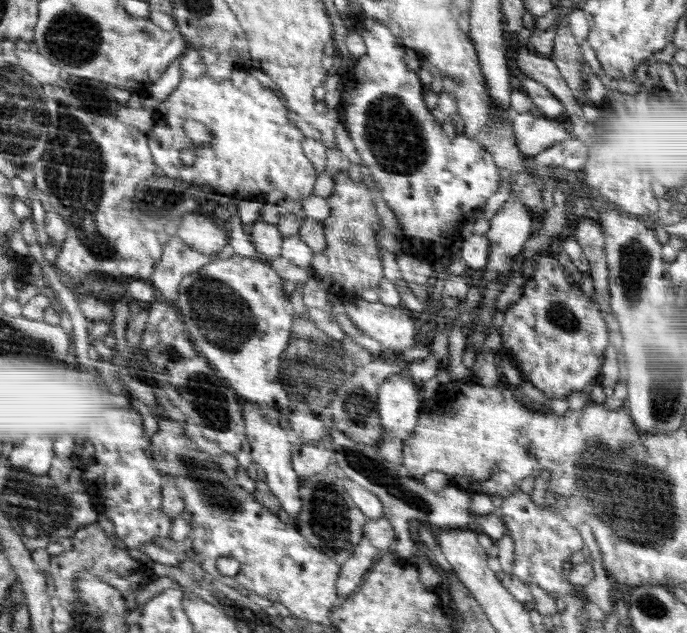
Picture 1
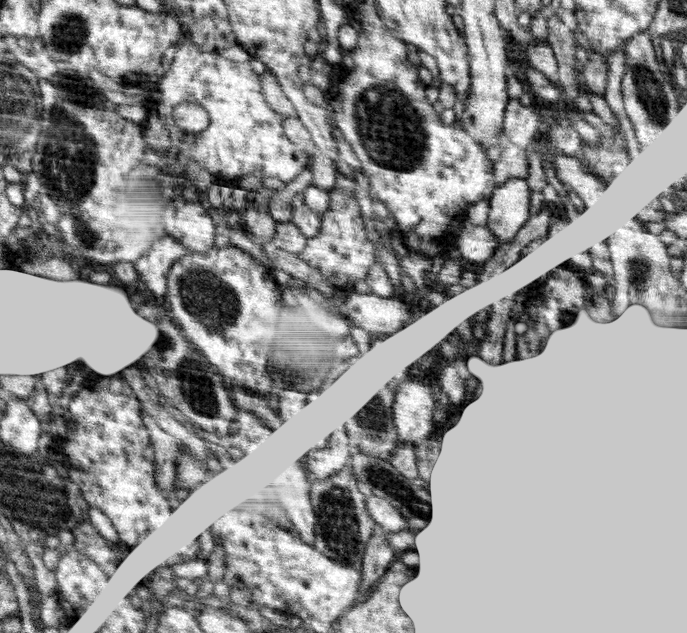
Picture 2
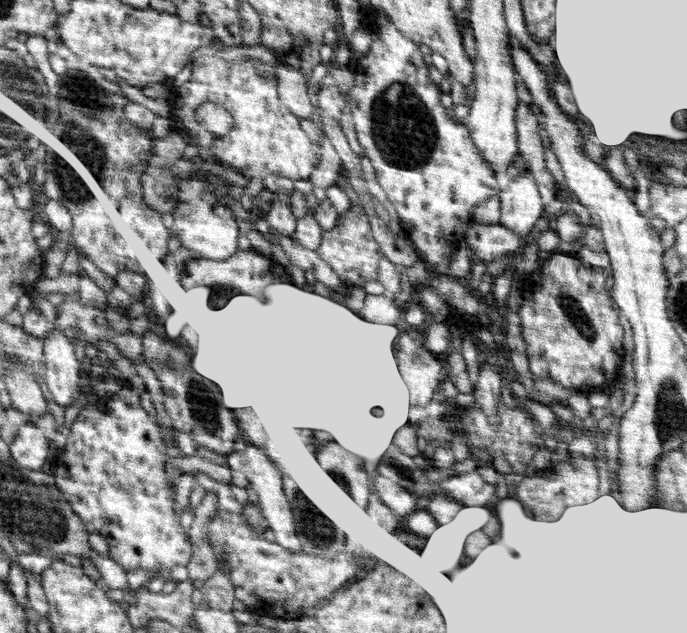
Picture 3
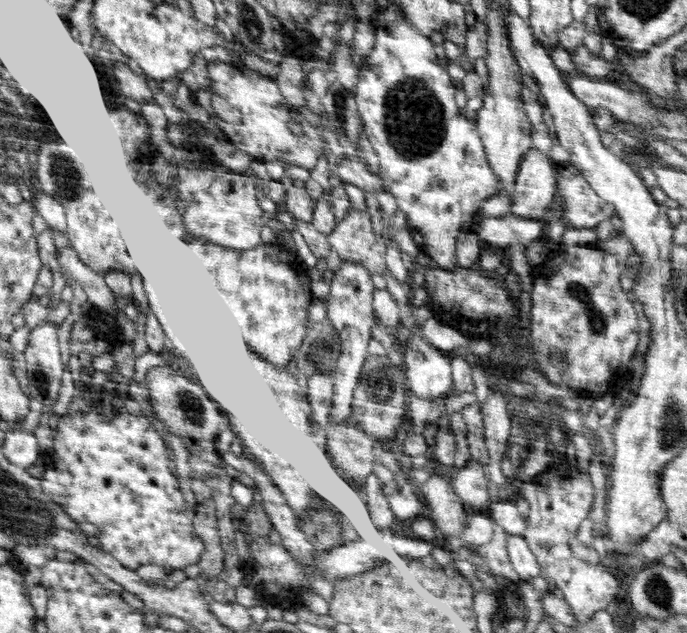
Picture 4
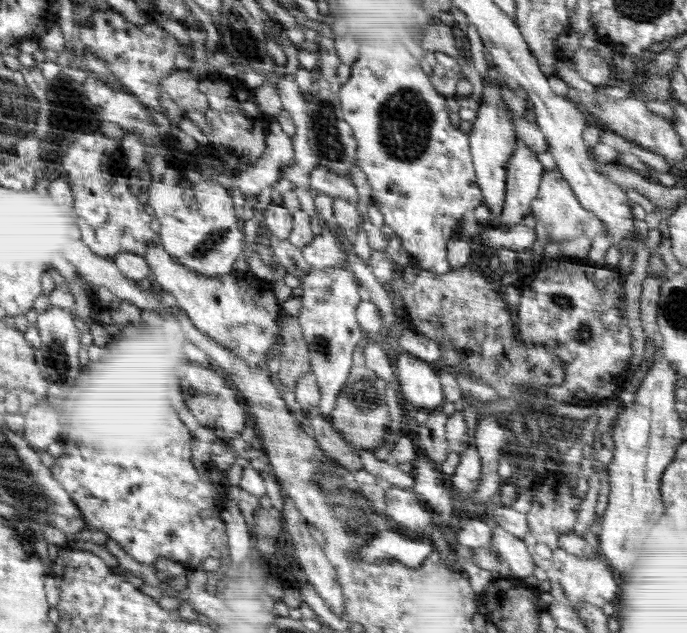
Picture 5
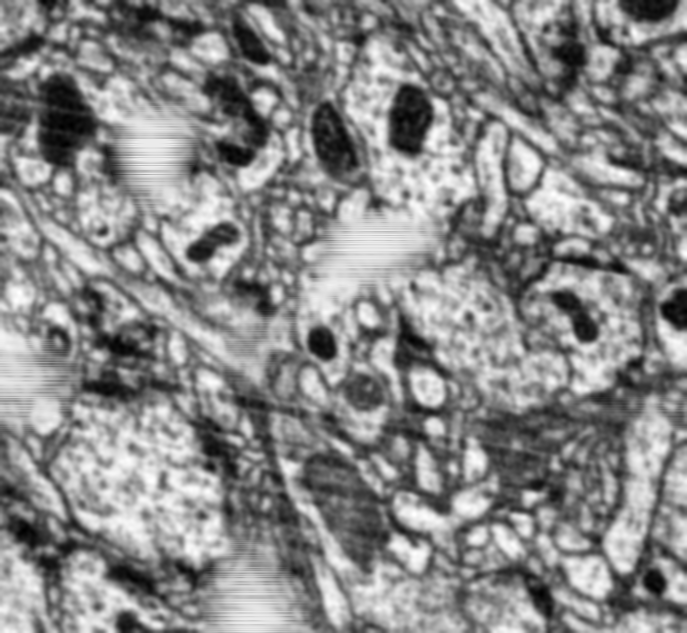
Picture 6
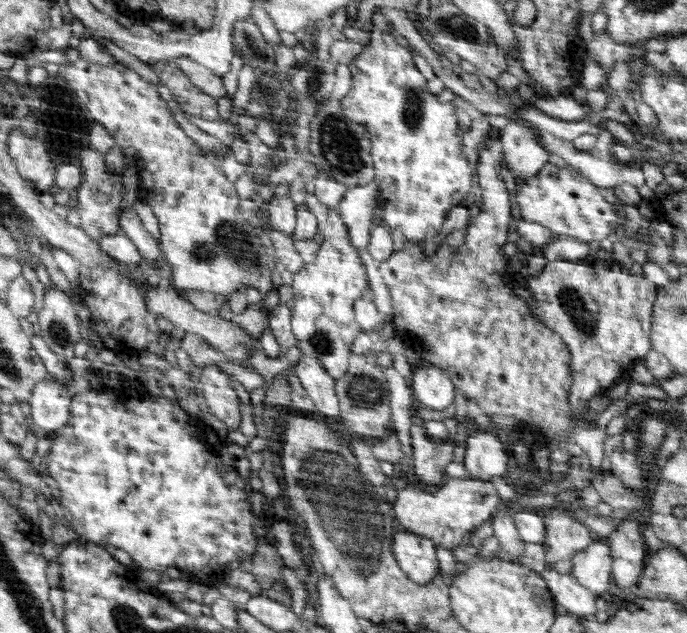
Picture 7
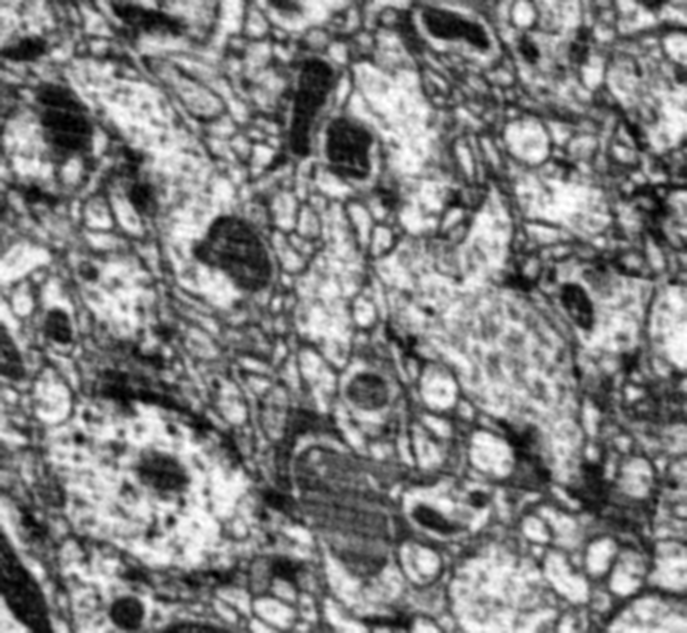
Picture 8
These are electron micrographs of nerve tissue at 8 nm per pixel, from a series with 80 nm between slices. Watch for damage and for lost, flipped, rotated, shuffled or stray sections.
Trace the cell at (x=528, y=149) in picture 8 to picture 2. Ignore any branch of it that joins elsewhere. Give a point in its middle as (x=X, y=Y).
(x=510, y=204)

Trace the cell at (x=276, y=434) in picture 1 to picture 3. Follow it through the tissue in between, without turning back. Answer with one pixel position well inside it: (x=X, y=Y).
(x=263, y=475)

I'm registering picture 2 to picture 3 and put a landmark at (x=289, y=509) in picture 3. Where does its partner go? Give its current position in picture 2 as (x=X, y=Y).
(x=311, y=512)

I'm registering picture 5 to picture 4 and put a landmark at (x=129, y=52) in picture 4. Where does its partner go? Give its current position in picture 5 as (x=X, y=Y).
(x=106, y=69)

